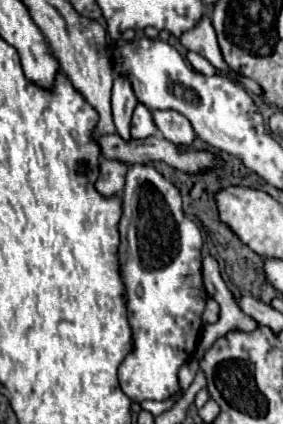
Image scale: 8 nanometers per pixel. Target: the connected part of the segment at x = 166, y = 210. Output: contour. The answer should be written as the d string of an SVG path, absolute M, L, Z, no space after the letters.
M134 164L126 174L124 186L124 212L120 218L120 276L124 282L124 302L128 324L132 328L132 350L124 358L118 376L122 392L132 402L142 400L166 400L178 386L178 368L190 360L196 352L196 340L202 328L202 312L208 300L202 282L202 236L198 226L182 212L182 198L178 188L164 180L154 166Z

